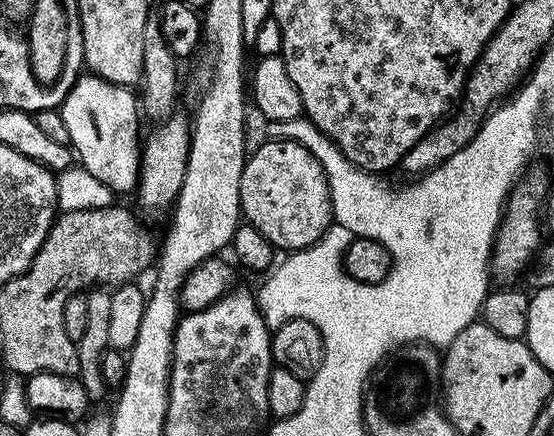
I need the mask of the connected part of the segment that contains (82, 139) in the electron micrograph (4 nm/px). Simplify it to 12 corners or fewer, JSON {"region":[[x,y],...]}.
{"region":[[86,73],[59,108],[79,166],[137,189],[143,134],[128,86]]}

